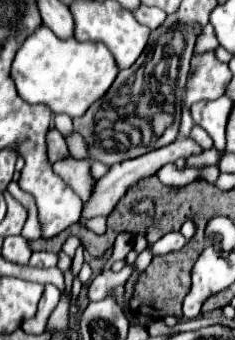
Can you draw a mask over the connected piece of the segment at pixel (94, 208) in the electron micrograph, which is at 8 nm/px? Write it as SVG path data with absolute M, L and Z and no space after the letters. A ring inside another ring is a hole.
M191 138L183 139L183 141L175 141L159 151L151 151L151 153L145 153L141 157L135 157L135 159L129 159L129 161L121 161L121 163L115 163L109 173L105 177L101 177L95 185L95 197L91 197L91 201L83 207L83 213L81 213L81 223L83 219L87 217L95 217L95 215L109 215L113 211L113 207L117 205L117 201L125 195L125 191L135 185L139 179L145 179L145 177L151 177L159 167L167 165L167 163L175 163L178 159L187 159L192 155L198 155L203 149Z

